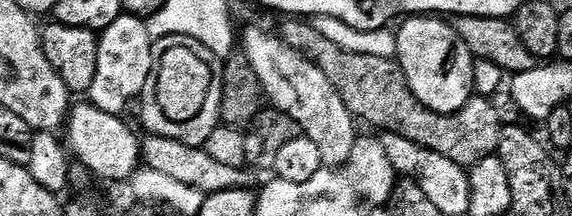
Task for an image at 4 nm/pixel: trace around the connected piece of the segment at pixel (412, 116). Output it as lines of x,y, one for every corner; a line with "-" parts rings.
289,16
284,21
279,29
280,38
311,60
311,64
331,80
354,119
361,121
362,118
377,129
374,131
403,136
423,148
431,148
431,152
439,152
439,156
447,156
447,160
455,160
455,164
466,168
473,167
473,158
481,161
496,155
503,119
488,97
474,96
466,106
459,108
459,112
440,114
424,106
415,92
411,92
404,72
394,59
345,51
317,32
309,20

